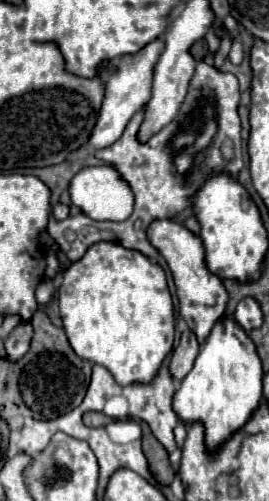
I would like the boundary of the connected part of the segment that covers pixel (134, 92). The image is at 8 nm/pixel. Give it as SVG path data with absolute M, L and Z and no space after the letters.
M155 38L153 42L149 42L147 46L143 46L139 52L135 54L127 54L121 56L113 62L111 72L105 78L105 100L99 112L99 122L91 134L91 146L93 148L105 148L111 146L115 140L119 140L119 136L123 134L127 122L133 118L133 114L137 114L139 110L143 110L151 98L151 78L153 78L153 70L155 70L155 62L159 60L159 54L163 54L165 50L165 42L163 38Z

